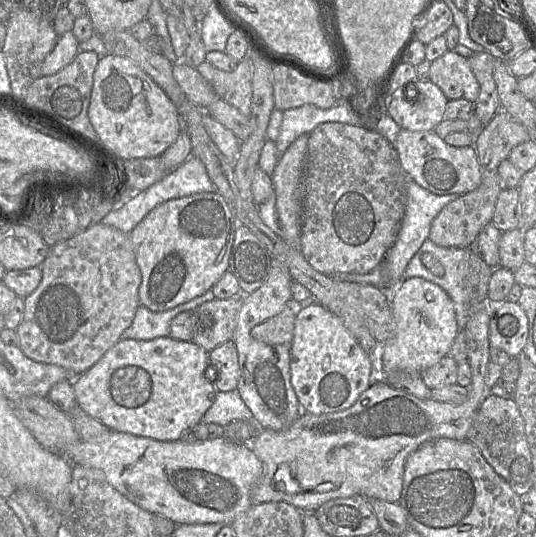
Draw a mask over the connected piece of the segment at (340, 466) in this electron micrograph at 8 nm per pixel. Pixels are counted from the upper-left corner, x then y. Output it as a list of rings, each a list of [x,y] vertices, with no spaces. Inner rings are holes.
[[[477,239],[468,247],[472,249],[467,261],[467,287],[474,299],[469,319],[464,331],[467,344],[468,363],[472,378],[468,387],[467,400],[459,405],[438,402],[433,399],[419,399],[403,391],[392,388],[384,380],[375,381],[366,389],[350,408],[322,415],[303,412],[287,429],[273,431],[260,429],[256,437],[247,444],[262,462],[262,474],[250,492],[252,504],[283,501],[302,512],[314,512],[323,503],[337,498],[363,496],[366,499],[379,499],[396,503],[403,487],[406,459],[422,444],[440,438],[457,441],[467,440],[468,431],[483,401],[489,395],[485,384],[487,365],[490,361],[489,324],[490,302],[487,298],[488,283],[493,272],[477,252]]]

